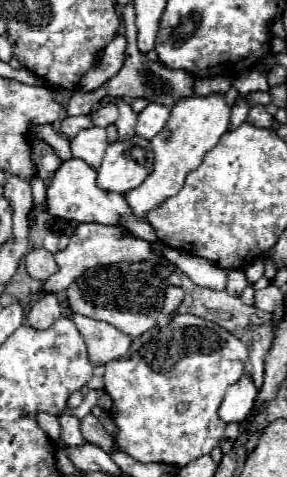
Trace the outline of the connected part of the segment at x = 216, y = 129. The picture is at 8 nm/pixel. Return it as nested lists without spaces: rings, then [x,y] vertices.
[[[219,92],[209,96],[187,96],[171,108],[171,118],[165,132],[161,132],[159,136],[151,140],[151,146],[155,152],[153,172],[147,176],[147,180],[139,188],[125,194],[125,200],[137,218],[145,220],[145,214],[149,210],[157,208],[161,200],[181,190],[185,176],[201,164],[203,156],[213,146],[217,146],[219,138],[229,130],[229,118],[231,118],[231,106],[225,102],[225,96]]]

